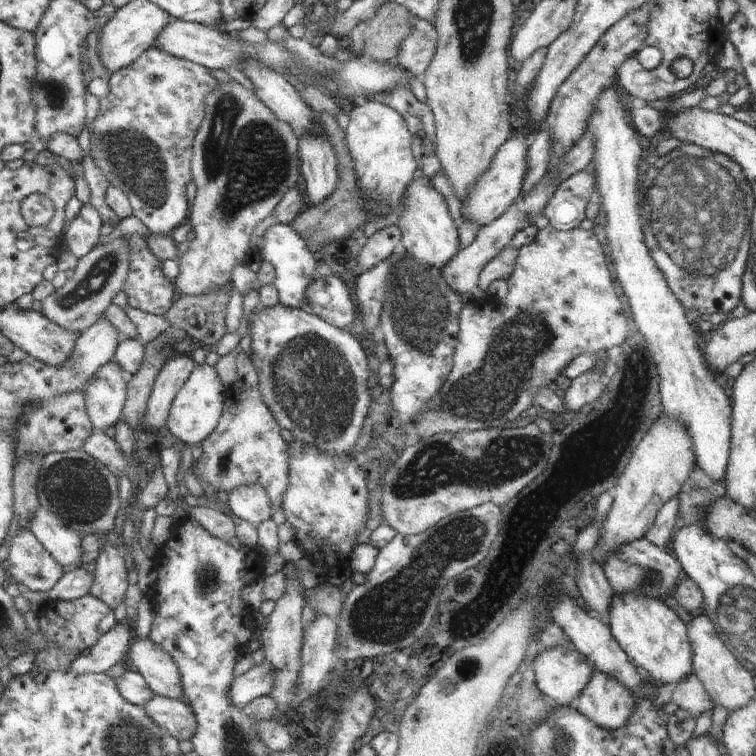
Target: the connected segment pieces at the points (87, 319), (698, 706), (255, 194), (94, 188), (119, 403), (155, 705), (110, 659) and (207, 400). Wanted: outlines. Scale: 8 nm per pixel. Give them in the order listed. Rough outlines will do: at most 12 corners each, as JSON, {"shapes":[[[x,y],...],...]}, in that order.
{"shapes":[[[125,235],[79,258],[41,302],[73,333],[100,321],[128,274]],[[694,673],[674,685],[671,701],[696,718],[714,708]],[[235,79],[206,95],[176,298],[257,255],[297,136]],[[91,152],[80,163],[91,192],[89,203],[104,223],[120,218],[105,201],[110,184]],[[103,364],[82,391],[92,426],[121,420],[127,374]],[[154,695],[142,708],[176,740],[191,740],[195,714],[182,701]],[[133,615],[117,622],[70,666],[75,673],[104,673],[128,660]],[[196,365],[165,426],[184,445],[212,434],[226,389],[213,366]]]}

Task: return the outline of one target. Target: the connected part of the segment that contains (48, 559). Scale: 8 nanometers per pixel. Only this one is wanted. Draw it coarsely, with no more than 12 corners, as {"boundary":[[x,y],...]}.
{"boundary":[[28,529],[14,532],[8,572],[48,592],[66,572]]}

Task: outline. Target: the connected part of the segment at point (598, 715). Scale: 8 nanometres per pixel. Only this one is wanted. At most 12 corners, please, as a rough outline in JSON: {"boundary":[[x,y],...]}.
{"boundary":[[595,668],[569,704],[605,729],[634,714],[628,688]]}

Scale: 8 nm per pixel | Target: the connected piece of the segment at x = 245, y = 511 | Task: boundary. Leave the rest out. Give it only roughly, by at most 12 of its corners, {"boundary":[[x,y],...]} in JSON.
{"boundary":[[259,484],[227,494],[231,512],[255,526],[270,519],[268,493]]}

